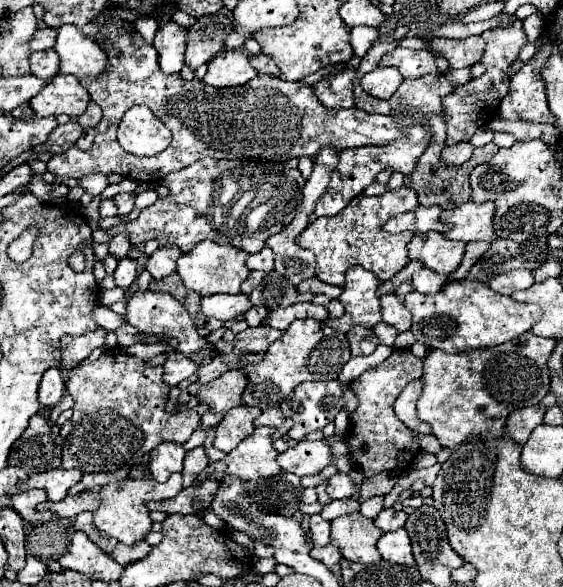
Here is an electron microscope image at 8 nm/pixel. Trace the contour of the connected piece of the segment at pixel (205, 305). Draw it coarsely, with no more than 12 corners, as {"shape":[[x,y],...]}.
{"shape":[[218,293],[202,297],[200,311],[206,317],[230,321],[246,313],[248,295]]}

